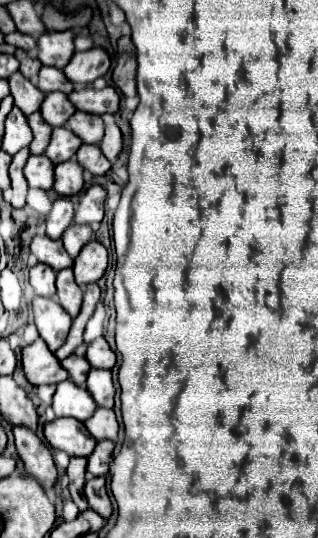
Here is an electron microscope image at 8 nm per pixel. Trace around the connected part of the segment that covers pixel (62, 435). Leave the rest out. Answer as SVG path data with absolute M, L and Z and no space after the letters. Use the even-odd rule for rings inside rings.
M56 418L44 426L44 438L54 450L62 450L68 456L88 458L96 446L96 440L88 436L88 430L80 420Z

